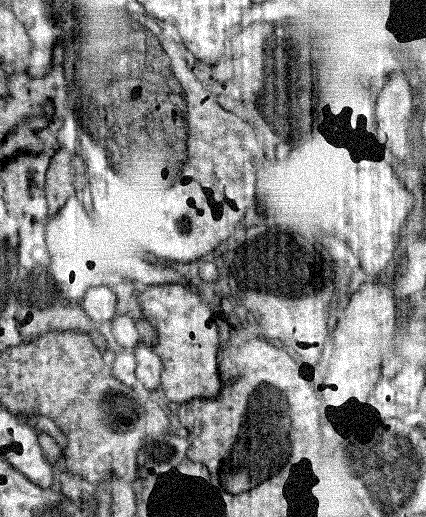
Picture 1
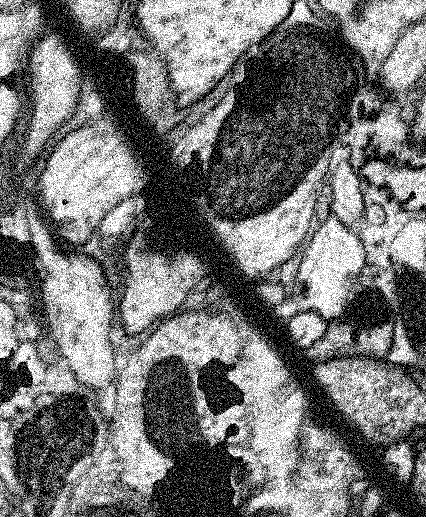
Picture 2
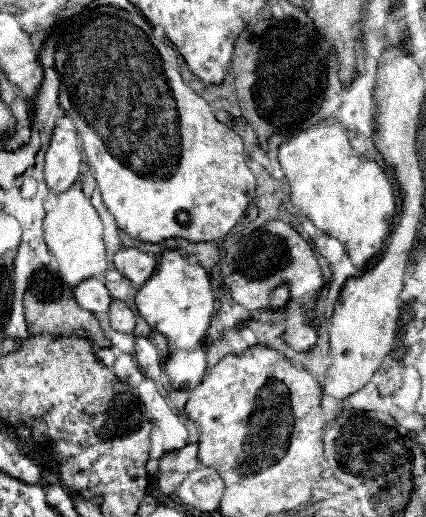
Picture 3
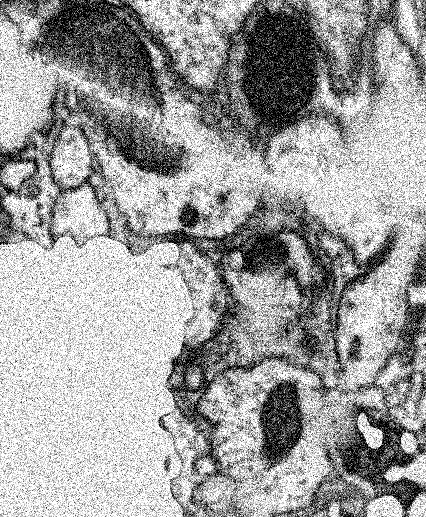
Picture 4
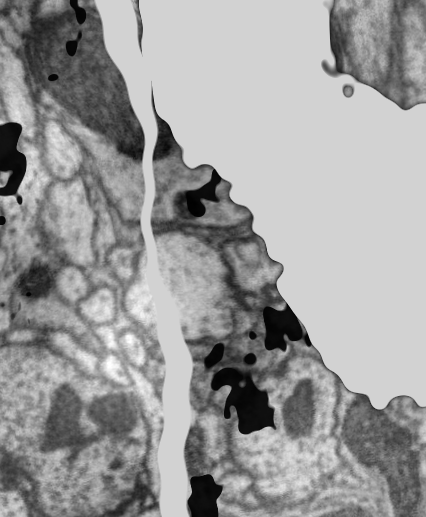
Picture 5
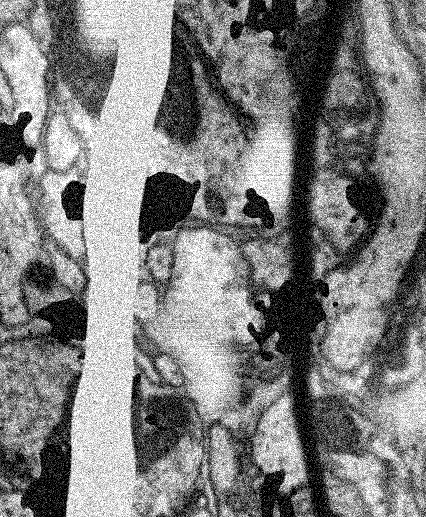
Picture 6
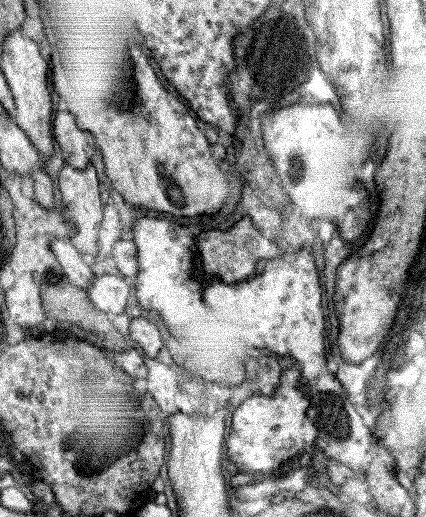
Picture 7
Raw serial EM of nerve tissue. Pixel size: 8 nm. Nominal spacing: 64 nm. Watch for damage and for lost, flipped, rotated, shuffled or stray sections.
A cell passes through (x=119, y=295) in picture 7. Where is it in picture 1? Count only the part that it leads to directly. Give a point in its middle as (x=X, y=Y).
(x=124, y=327)

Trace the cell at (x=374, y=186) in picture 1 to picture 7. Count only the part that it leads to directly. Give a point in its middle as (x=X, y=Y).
(x=308, y=145)

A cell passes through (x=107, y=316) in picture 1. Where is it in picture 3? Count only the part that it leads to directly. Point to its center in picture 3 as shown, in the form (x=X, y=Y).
(x=93, y=296)

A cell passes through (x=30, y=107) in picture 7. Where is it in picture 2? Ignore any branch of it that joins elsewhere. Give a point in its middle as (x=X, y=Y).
(x=412, y=51)

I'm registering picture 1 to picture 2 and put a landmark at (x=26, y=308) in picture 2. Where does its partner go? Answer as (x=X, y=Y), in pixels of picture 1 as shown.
(x=413, y=330)

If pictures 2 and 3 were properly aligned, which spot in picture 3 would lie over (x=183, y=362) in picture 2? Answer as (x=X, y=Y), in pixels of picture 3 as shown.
(x=257, y=385)

